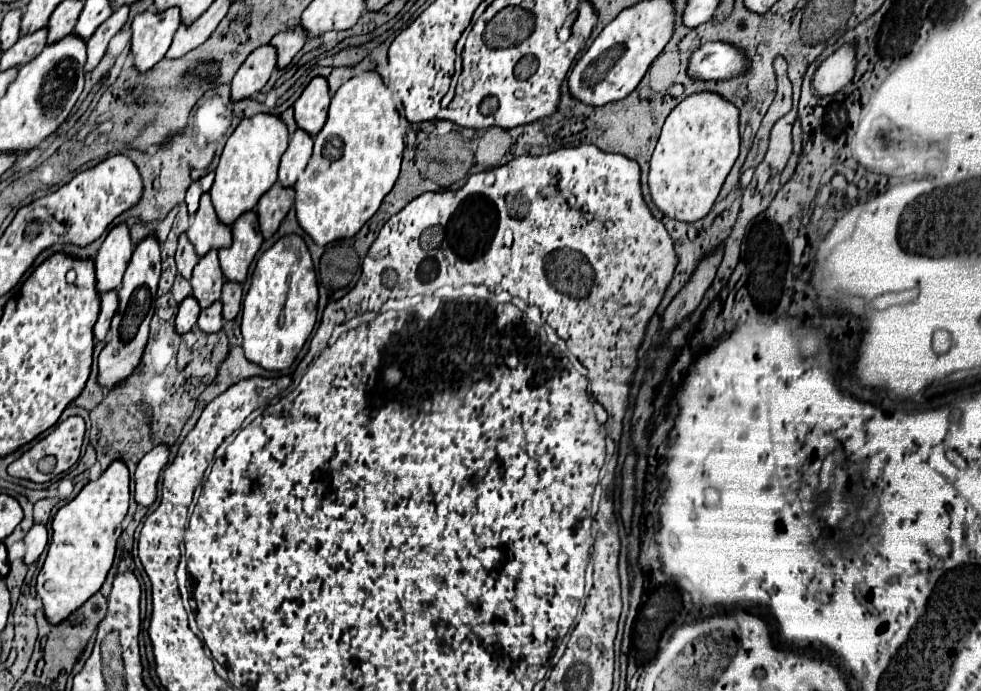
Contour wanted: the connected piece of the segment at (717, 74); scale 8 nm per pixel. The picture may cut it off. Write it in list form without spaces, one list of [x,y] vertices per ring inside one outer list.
[[[704,43],[688,59],[688,77],[692,81],[730,79],[746,69],[746,55],[730,43]]]

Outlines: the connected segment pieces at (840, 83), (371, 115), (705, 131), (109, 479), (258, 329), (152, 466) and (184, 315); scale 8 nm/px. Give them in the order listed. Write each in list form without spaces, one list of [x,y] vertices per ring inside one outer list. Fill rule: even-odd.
[[[844,43],[828,59],[824,59],[812,75],[812,91],[816,97],[834,95],[840,87],[846,87],[856,71],[856,47]]]
[[[376,71],[352,77],[336,91],[328,109],[326,125],[314,137],[314,155],[294,185],[294,209],[298,225],[312,237],[316,245],[324,247],[338,239],[354,237],[360,227],[378,211],[382,199],[390,193],[398,179],[404,151],[404,135],[406,129],[402,127],[402,119],[396,111],[394,95],[382,83],[382,77]]]
[[[704,91],[678,103],[668,115],[650,159],[650,191],[656,207],[678,221],[702,219],[716,201],[740,149],[738,109],[716,93]]]
[[[114,461],[96,481],[90,481],[70,503],[60,507],[56,515],[52,517],[52,537],[50,537],[46,561],[36,579],[36,593],[42,601],[42,611],[48,623],[60,625],[70,613],[80,609],[102,587],[112,567],[114,553],[116,553],[116,541],[122,533],[122,521],[128,511],[128,503],[130,503],[128,483],[130,483],[130,477],[128,477],[126,465],[122,461]]]
[[[286,235],[276,241],[256,263],[252,287],[242,307],[242,337],[244,353],[250,363],[266,371],[288,369],[310,337],[316,323],[318,285],[316,271],[304,239]]]
[[[158,445],[152,451],[148,451],[138,467],[136,467],[136,487],[134,487],[134,501],[138,505],[150,507],[156,501],[156,483],[158,483],[158,475],[164,469],[164,465],[168,463],[168,447],[166,445]]]
[[[190,295],[186,297],[182,303],[180,303],[180,309],[178,309],[178,315],[176,315],[176,331],[178,335],[184,335],[192,329],[192,325],[196,323],[200,315],[200,305],[198,301]]]

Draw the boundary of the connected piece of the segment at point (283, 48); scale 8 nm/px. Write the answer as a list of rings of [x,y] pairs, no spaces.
[[[296,27],[294,31],[284,31],[284,33],[278,33],[278,37],[274,37],[270,41],[278,53],[278,69],[284,69],[292,59],[294,55],[302,49],[302,45],[306,43],[306,33]]]

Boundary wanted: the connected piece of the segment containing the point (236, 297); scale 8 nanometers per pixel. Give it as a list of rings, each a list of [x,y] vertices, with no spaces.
[[[226,281],[224,289],[222,289],[222,297],[220,297],[224,309],[222,309],[222,317],[226,321],[232,321],[238,311],[240,311],[240,303],[242,303],[242,285],[240,283],[232,283]]]

